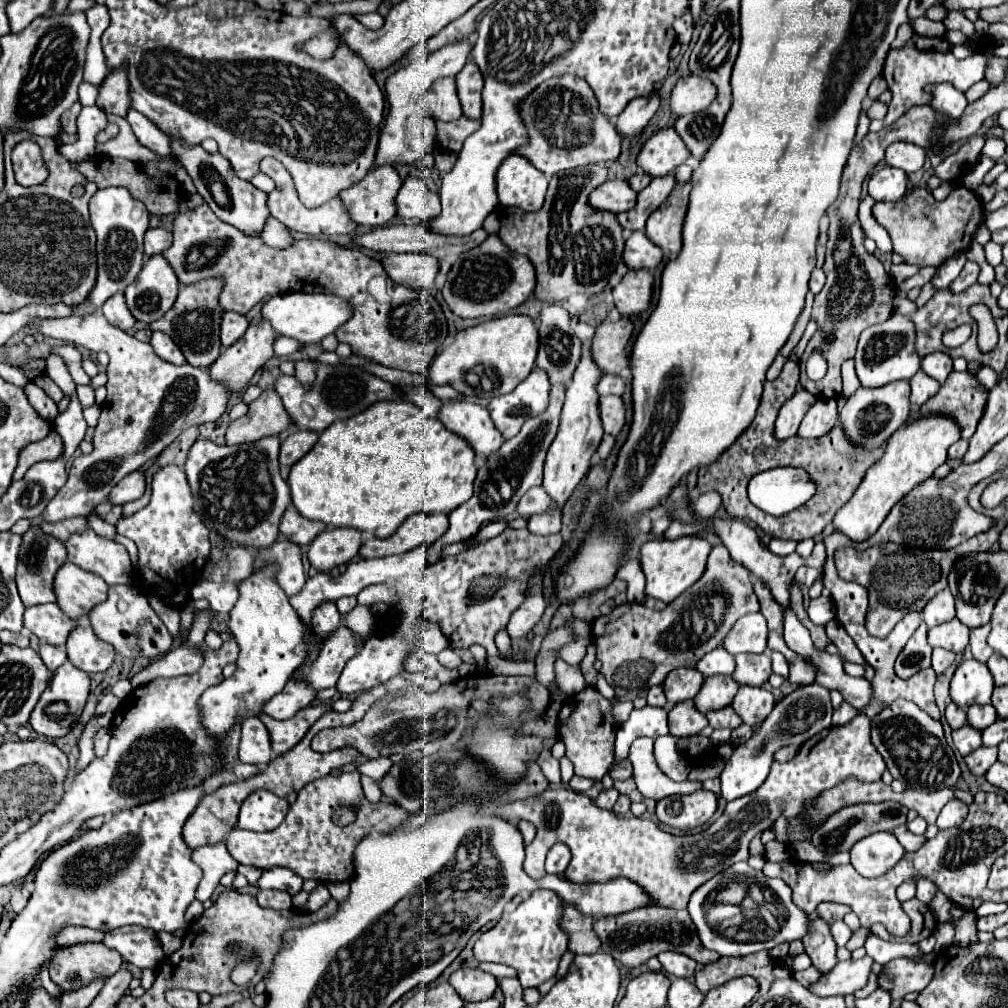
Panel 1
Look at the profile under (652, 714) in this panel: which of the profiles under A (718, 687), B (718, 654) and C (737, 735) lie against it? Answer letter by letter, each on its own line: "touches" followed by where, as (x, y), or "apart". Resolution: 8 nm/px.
A: apart
B: apart
C: apart

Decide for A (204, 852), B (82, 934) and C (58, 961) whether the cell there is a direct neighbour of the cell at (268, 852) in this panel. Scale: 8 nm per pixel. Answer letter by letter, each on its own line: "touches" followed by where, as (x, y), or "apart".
A: touches (230, 853)
B: apart
C: apart

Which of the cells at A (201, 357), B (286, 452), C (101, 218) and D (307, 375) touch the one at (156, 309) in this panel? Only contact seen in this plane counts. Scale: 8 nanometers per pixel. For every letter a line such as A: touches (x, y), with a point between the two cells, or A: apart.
A: touches (169, 308)
B: apart
C: touches (136, 277)
D: apart

